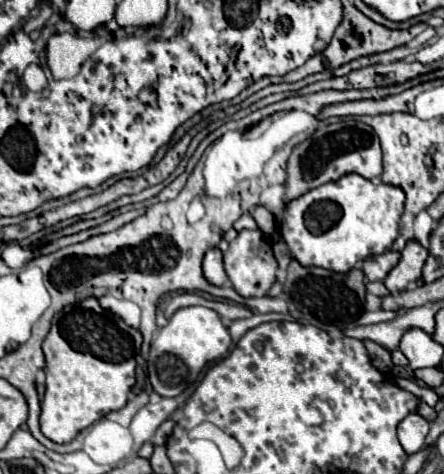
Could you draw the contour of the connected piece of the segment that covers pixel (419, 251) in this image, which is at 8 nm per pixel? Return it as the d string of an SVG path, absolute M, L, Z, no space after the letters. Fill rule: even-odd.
M408 241L402 251L400 263L386 275L384 285L390 293L404 291L422 279L422 267L428 257L428 251L418 241Z

